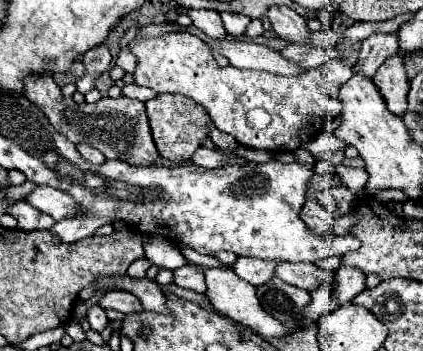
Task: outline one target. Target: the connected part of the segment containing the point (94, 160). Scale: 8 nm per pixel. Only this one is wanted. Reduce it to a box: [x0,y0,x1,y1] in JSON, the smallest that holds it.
[77,144,105,164]

